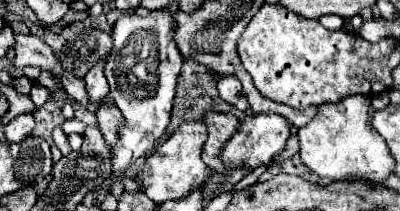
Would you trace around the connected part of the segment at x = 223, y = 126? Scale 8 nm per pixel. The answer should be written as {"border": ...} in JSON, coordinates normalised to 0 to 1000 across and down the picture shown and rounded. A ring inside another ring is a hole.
{"border":[[[520,531],[510,550],[510,578],[520,597],[520,664],[510,682],[505,758],[530,806],[555,806],[555,758],[545,758],[545,730],[555,720],[555,692],[565,664],[575,664],[575,635],[595,616],[600,569],[585,540],[550,540],[550,531]]]}

